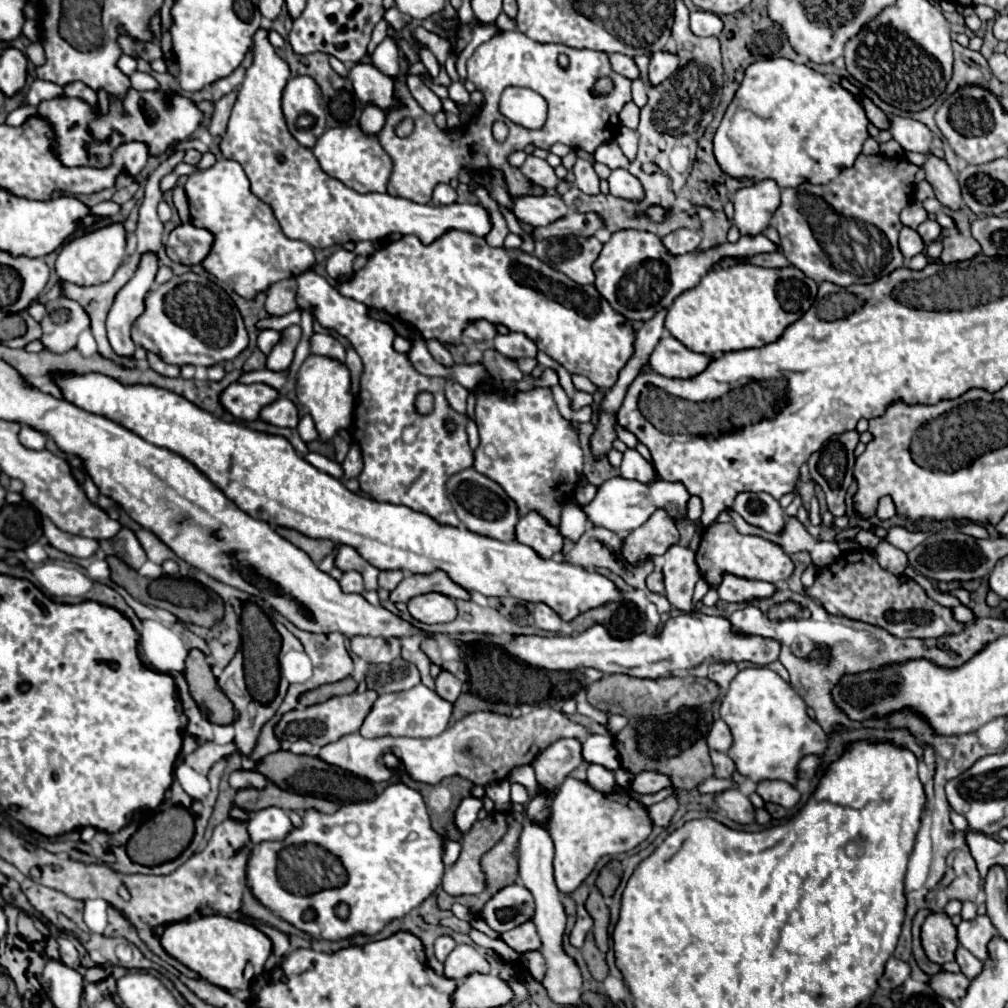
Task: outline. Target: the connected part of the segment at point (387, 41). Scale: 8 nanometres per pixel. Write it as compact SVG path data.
M386 36L382 44L372 52L372 60L380 72L386 76L396 76L400 72L400 52L394 38Z

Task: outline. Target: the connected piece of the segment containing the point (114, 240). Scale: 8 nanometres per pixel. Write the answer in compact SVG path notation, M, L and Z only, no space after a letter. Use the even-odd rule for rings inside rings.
M112 224L106 228L96 228L92 232L86 232L84 236L78 236L70 240L56 260L56 272L62 282L72 282L78 286L94 286L108 282L114 272L118 270L126 248L126 234L122 224Z

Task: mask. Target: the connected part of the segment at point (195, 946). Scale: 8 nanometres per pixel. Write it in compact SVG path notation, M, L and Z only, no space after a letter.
M220 914L200 916L186 922L176 922L174 926L166 926L166 934L162 936L162 946L184 966L198 972L204 980L224 990L244 988L242 972L248 962L252 962L256 976L260 976L264 972L266 960L272 954L272 940L264 932L260 932L252 924L232 920Z

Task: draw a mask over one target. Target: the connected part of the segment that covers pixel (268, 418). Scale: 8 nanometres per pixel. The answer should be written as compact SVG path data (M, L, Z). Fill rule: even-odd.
M278 398L270 406L266 406L260 414L260 418L268 424L274 426L284 426L284 428L296 428L298 426L298 410L288 398Z

